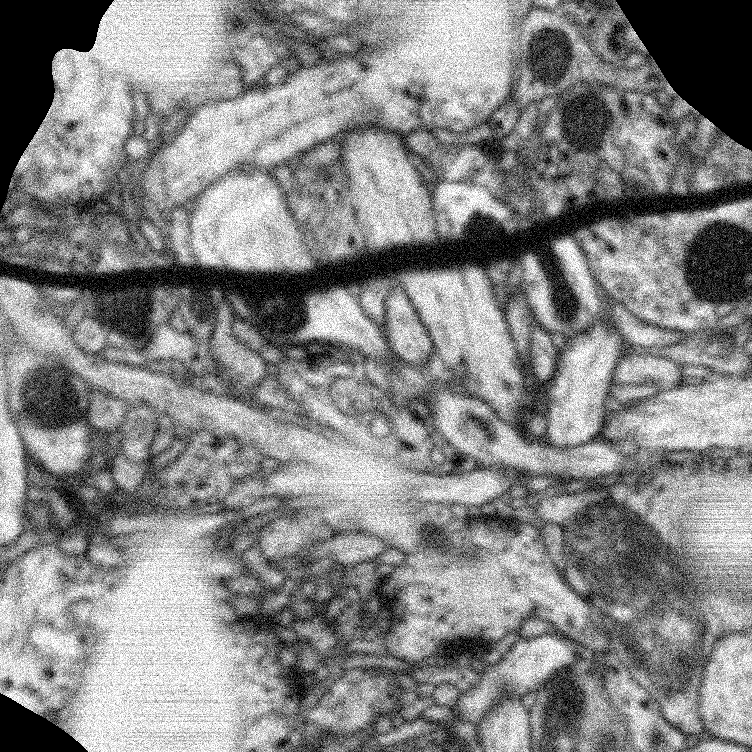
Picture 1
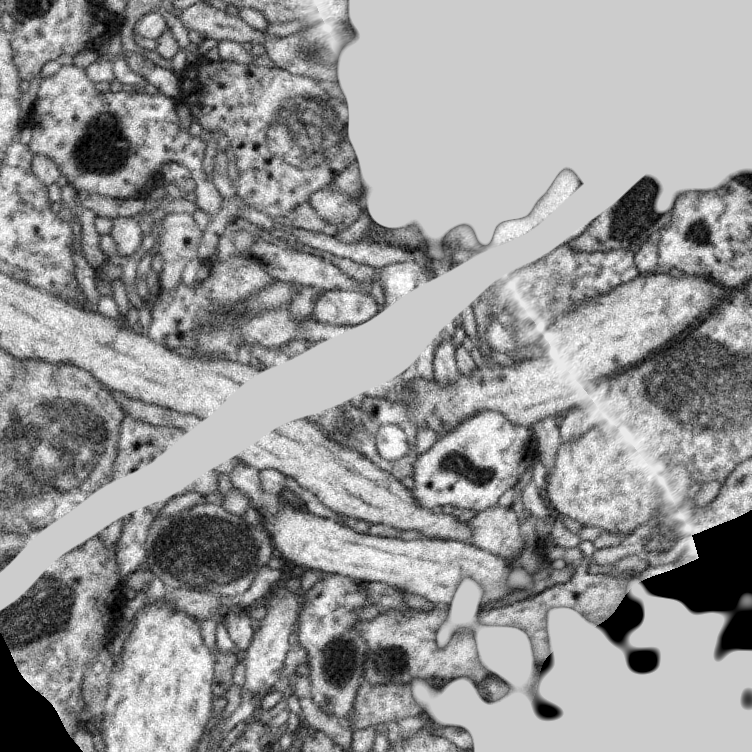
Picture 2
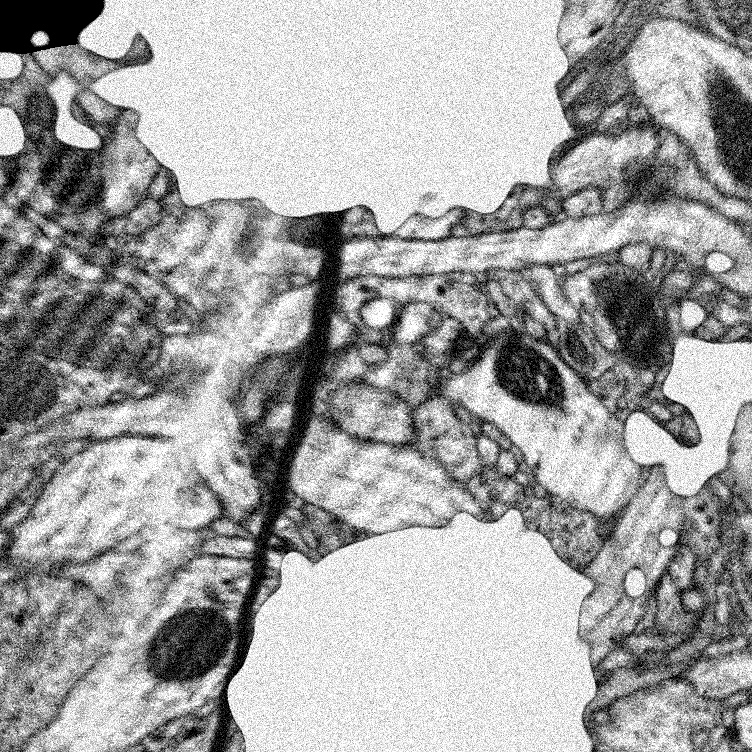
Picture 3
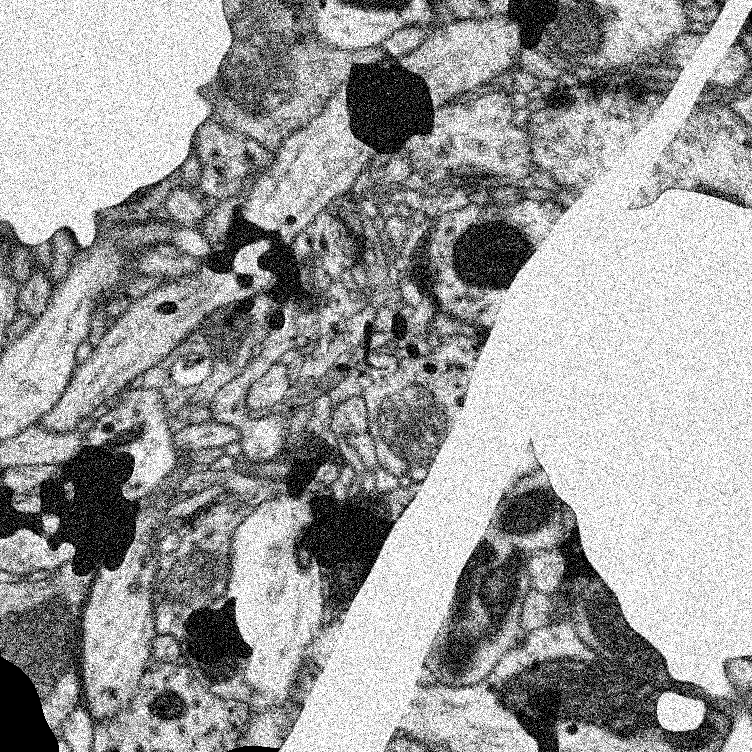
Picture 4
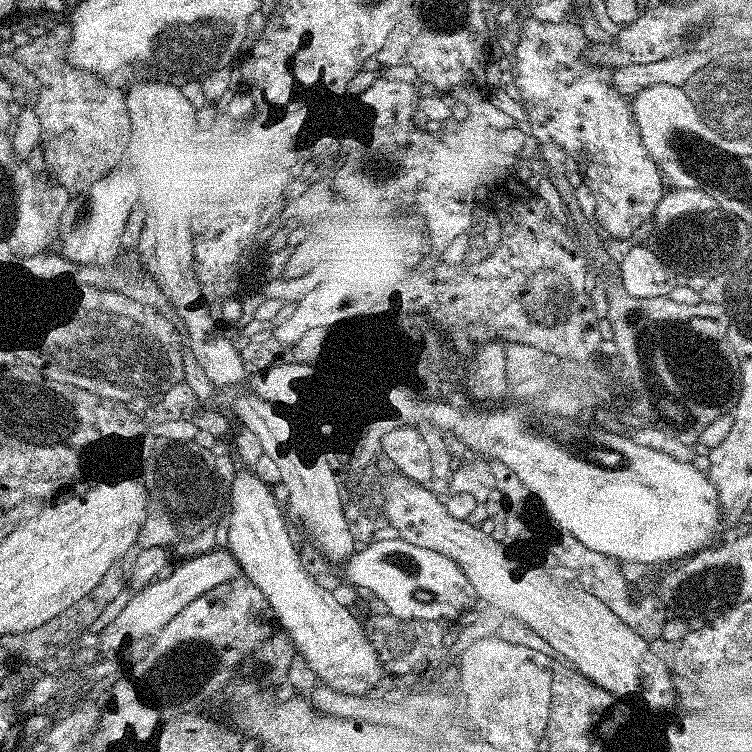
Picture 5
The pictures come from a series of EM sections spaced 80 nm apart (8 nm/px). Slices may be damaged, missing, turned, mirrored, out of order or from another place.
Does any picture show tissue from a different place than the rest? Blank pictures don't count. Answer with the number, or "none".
none

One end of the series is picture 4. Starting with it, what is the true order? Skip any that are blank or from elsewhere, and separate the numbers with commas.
4, 2, 5, 1, 3

